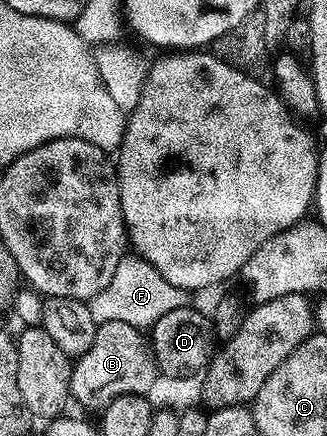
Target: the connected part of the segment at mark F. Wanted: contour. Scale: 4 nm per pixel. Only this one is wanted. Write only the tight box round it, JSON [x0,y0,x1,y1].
[88,252,190,328]

